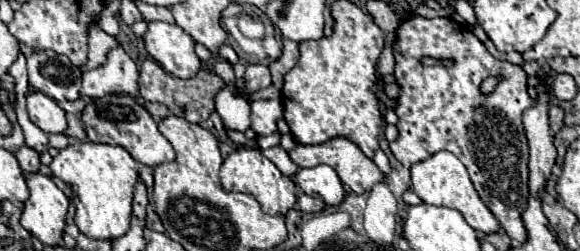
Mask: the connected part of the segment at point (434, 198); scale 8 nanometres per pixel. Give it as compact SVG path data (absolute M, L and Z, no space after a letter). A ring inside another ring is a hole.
M437 152L431 158L413 164L411 166L411 190L425 202L425 204L433 204L433 206L449 206L455 208L463 214L465 222L473 228L473 230L481 230L485 234L489 232L497 232L499 230L499 220L491 214L491 210L483 204L483 200L479 198L477 190L471 184L471 178L465 170L465 166L461 164L461 160L457 156L453 156L451 152Z

